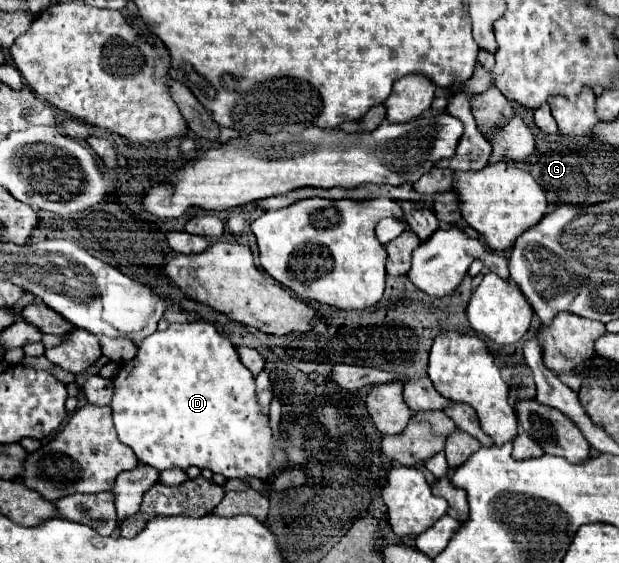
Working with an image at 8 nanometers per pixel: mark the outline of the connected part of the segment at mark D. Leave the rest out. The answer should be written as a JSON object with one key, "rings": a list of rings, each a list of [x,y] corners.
{"rings":[[[196,320],[196,322],[184,322],[184,324],[170,324],[168,330],[160,332],[156,330],[154,334],[146,336],[138,348],[138,356],[134,360],[130,360],[128,364],[124,364],[116,376],[116,394],[112,398],[112,410],[114,410],[114,424],[116,424],[116,432],[122,444],[130,446],[132,452],[136,454],[136,458],[142,464],[154,466],[156,470],[166,470],[166,468],[190,468],[190,466],[198,466],[200,470],[208,468],[214,474],[222,474],[226,478],[258,478],[258,480],[268,480],[272,474],[280,474],[284,470],[290,468],[300,468],[308,462],[308,452],[304,450],[304,438],[300,438],[300,430],[294,428],[286,428],[278,434],[272,432],[270,422],[268,422],[268,414],[262,412],[258,398],[256,398],[256,382],[252,372],[240,362],[236,348],[232,346],[232,342],[228,338],[222,338],[220,332],[216,330],[216,326],[212,322],[206,320]]]}

